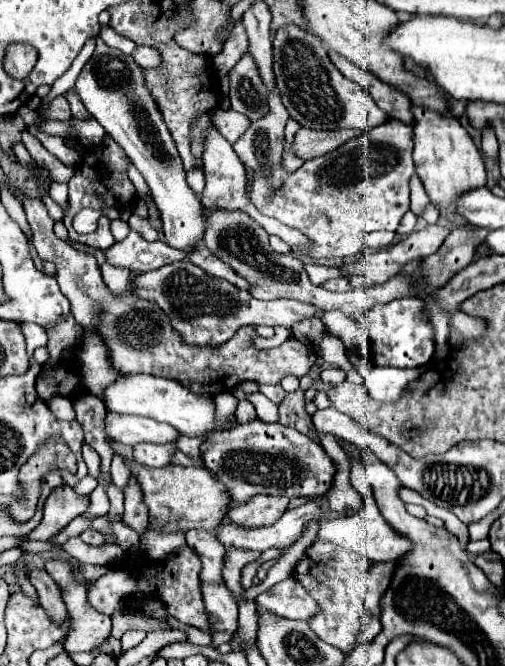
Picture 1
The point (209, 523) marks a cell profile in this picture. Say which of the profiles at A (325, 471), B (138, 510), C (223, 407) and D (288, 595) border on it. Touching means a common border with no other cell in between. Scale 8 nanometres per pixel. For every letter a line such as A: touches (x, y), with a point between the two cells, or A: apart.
A: touches (218, 481)
B: touches (142, 496)
C: apart
D: apart

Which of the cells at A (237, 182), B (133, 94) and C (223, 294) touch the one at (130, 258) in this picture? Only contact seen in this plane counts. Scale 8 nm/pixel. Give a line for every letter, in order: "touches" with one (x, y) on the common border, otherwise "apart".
A: apart
B: touches (175, 248)
C: touches (162, 266)

